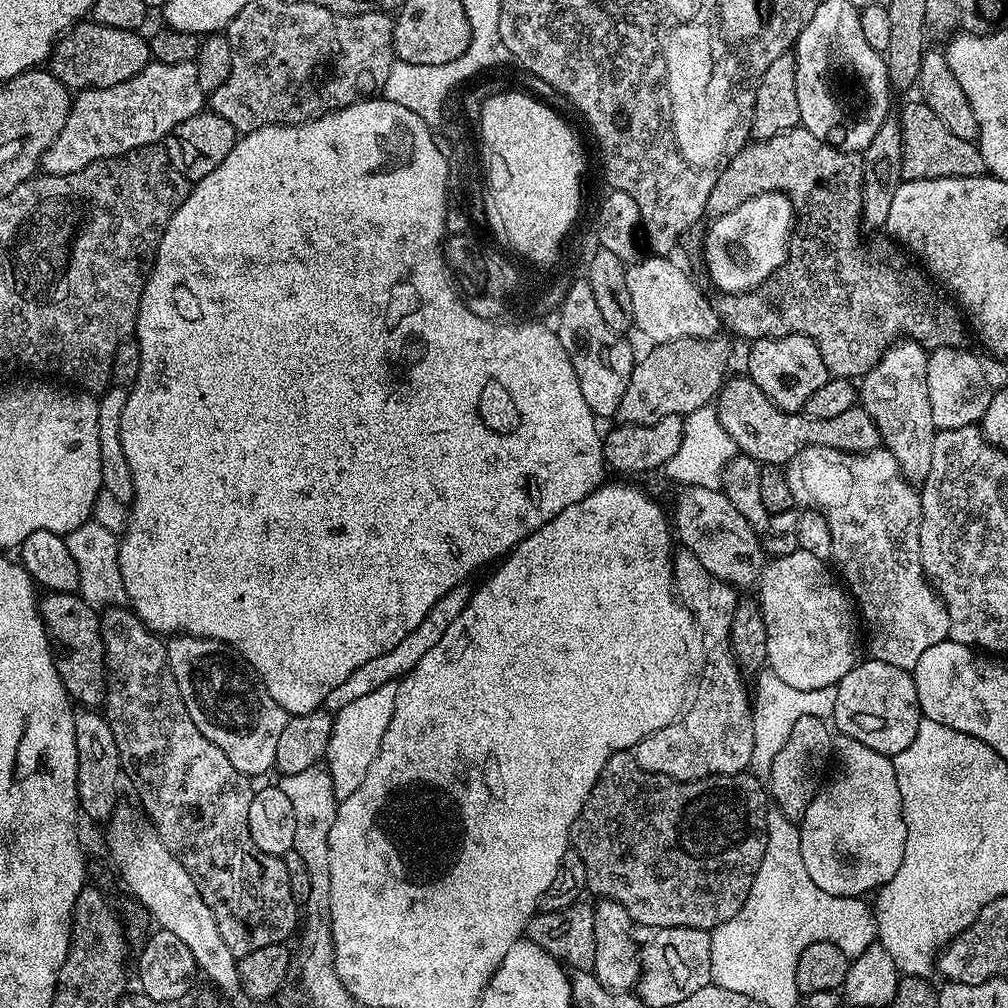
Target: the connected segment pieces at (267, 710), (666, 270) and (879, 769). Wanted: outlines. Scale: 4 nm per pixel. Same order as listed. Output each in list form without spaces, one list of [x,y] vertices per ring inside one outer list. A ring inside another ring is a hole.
[[[180,634],[169,639],[166,647],[168,665],[178,682],[186,710],[190,710],[190,718],[194,718],[194,726],[198,726],[200,733],[210,738],[245,776],[255,778],[263,772],[271,773],[278,738],[289,713],[258,683],[244,657],[220,640],[206,640],[203,636]]]
[[[655,254],[649,257],[630,268],[632,323],[643,329],[647,342],[666,343],[683,336],[711,337],[717,331],[718,316],[712,313],[699,286],[675,264],[675,259]]]
[[[839,734],[833,735],[832,754],[836,777],[832,781],[829,779],[821,787],[815,798],[810,802],[810,806],[806,806],[806,814],[800,817],[798,821],[800,853],[802,854],[802,862],[806,862],[806,870],[814,882],[814,886],[818,886],[818,890],[826,890],[826,894],[834,894],[835,896],[863,897],[868,894],[864,892],[870,891],[869,893],[871,893],[873,890],[879,890],[884,887],[886,882],[890,882],[890,878],[894,878],[894,874],[898,874],[898,866],[902,866],[902,858],[906,854],[906,822],[904,821],[904,811],[902,810],[902,798],[898,790],[898,778],[894,774],[892,757],[886,754],[878,754],[878,750],[870,750],[870,746],[865,746],[862,742],[858,742],[858,738],[850,738]]]

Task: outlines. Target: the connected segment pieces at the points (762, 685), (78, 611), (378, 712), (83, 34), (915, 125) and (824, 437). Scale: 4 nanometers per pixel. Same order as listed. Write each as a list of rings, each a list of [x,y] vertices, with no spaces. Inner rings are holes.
[[[770,670],[761,671],[760,674],[761,676],[756,680],[756,692],[754,688],[754,705],[752,707],[754,754],[750,768],[755,775],[764,778],[767,777],[770,766],[774,766],[774,758],[778,758],[778,750],[782,750],[782,746],[786,746],[786,742],[790,738],[790,730],[794,730],[794,722],[798,722],[798,718],[831,717],[836,690],[835,687],[794,690],[794,686],[782,682],[782,678],[778,678],[778,674],[774,674]]]
[[[48,592],[39,601],[38,611],[44,619],[44,626],[48,629],[51,639],[56,640],[62,647],[68,648],[68,652],[59,653],[56,660],[56,669],[62,678],[64,688],[69,697],[80,706],[100,706],[106,700],[106,665],[104,663],[104,638],[102,635],[102,620],[99,620],[97,609],[92,608],[79,594],[71,592]]]
[[[395,683],[387,684],[379,687],[373,694],[356,698],[335,715],[324,762],[331,775],[337,799],[349,797],[362,784],[362,779],[366,778],[366,772],[377,757],[382,738],[389,728],[398,692],[399,687]]]
[[[80,22],[57,43],[50,71],[70,90],[113,88],[144,71],[150,63],[150,44],[136,30],[111,28],[95,22]]]
[[[923,102],[908,104],[900,112],[898,130],[902,134],[902,166],[904,180],[933,180],[951,176],[983,176],[986,169],[979,147],[973,141],[958,138]]]
[[[740,374],[737,380],[729,379],[722,389],[724,404],[719,407],[719,419],[726,434],[733,439],[743,455],[761,465],[787,465],[794,454],[809,444],[830,446],[843,452],[873,452],[881,447],[880,431],[863,406],[853,406],[834,414],[834,418],[814,420],[800,412],[783,412],[747,375]]]

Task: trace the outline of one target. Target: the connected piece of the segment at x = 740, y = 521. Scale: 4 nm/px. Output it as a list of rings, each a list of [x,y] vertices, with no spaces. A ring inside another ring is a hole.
[[[685,487],[684,493],[676,500],[676,520],[674,516],[674,532],[685,549],[693,556],[698,558],[701,566],[711,575],[719,580],[732,582],[735,576],[744,568],[744,563],[758,552],[758,533],[756,529],[750,526],[750,522],[746,522],[746,518],[742,518],[742,514],[738,514],[738,510],[734,510],[734,506],[730,502],[730,498],[726,498],[726,494],[720,488],[704,489],[696,487]]]

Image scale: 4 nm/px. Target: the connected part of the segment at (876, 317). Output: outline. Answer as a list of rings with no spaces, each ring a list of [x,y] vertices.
[[[793,231],[788,256],[768,280],[761,282],[759,288],[752,289],[747,297],[748,304],[725,306],[722,320],[732,327],[733,337],[741,336],[747,342],[755,342],[765,340],[767,336],[808,336],[818,346],[829,373],[840,378],[863,378],[880,361],[882,354],[901,338],[914,340],[925,350],[959,348],[965,343],[965,317],[951,299],[943,300],[932,289],[933,281],[907,255],[902,257],[902,264],[894,258],[890,264],[868,262],[866,266],[866,262],[858,264],[860,260],[856,258],[846,262],[844,256],[818,252],[818,246],[798,246],[798,242],[800,236]]]

